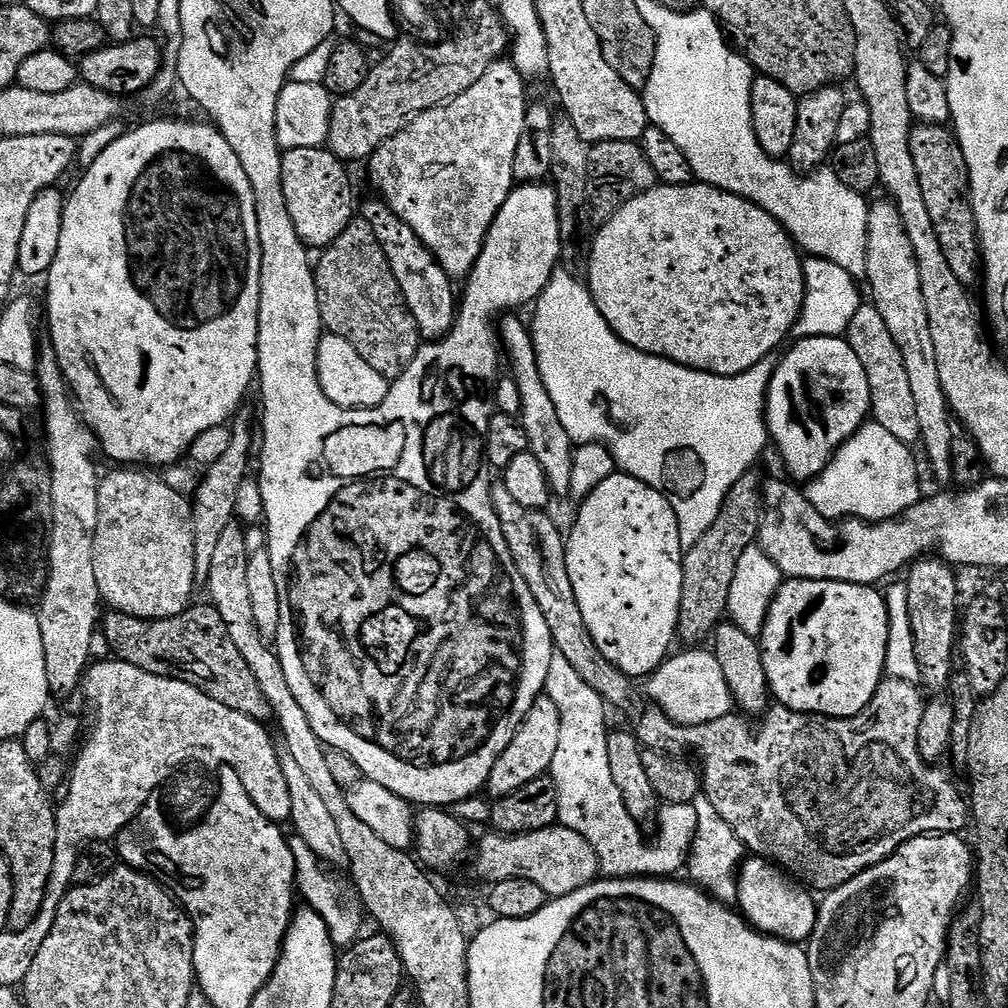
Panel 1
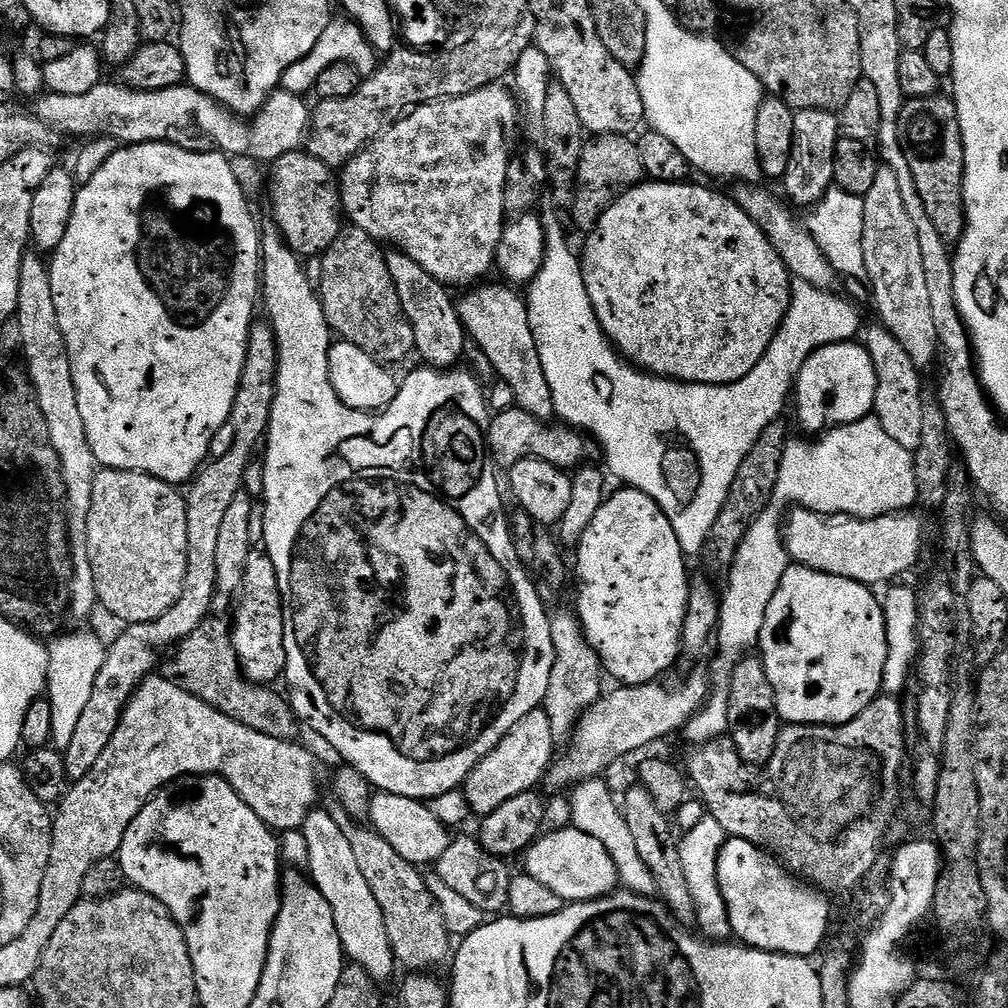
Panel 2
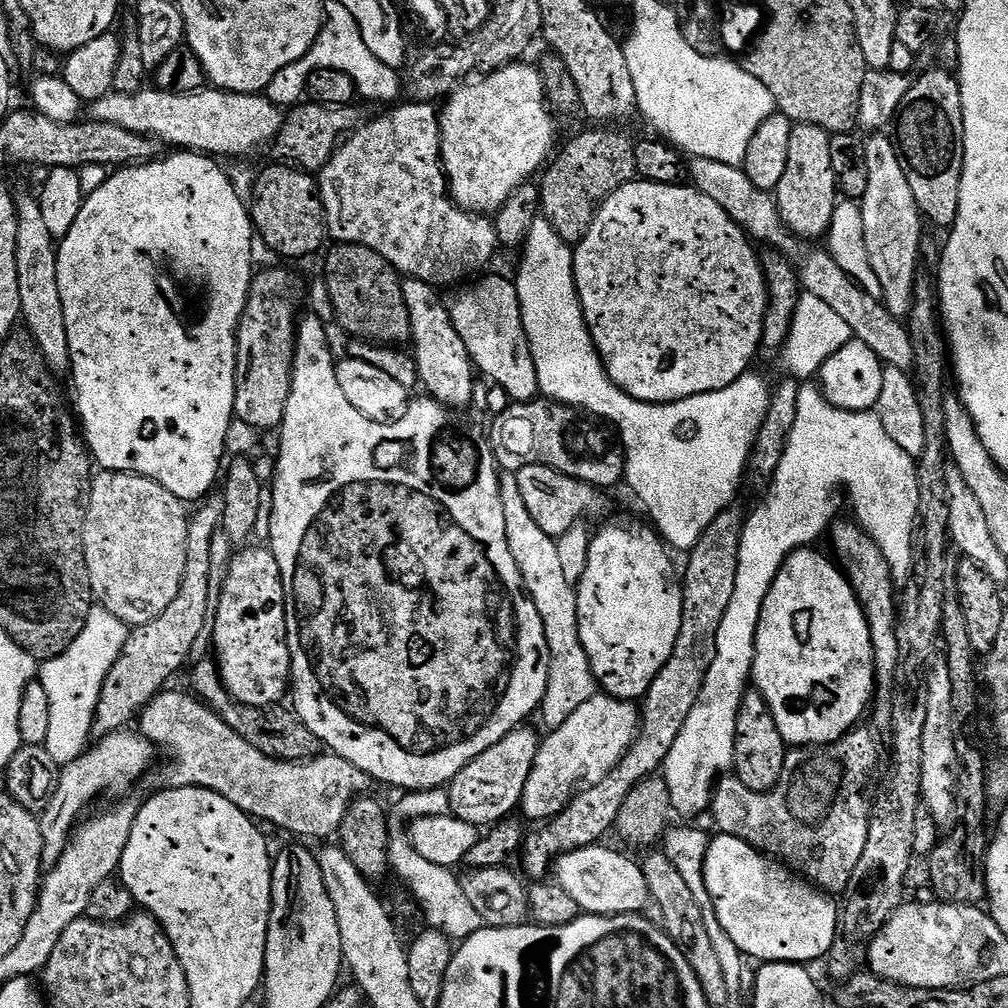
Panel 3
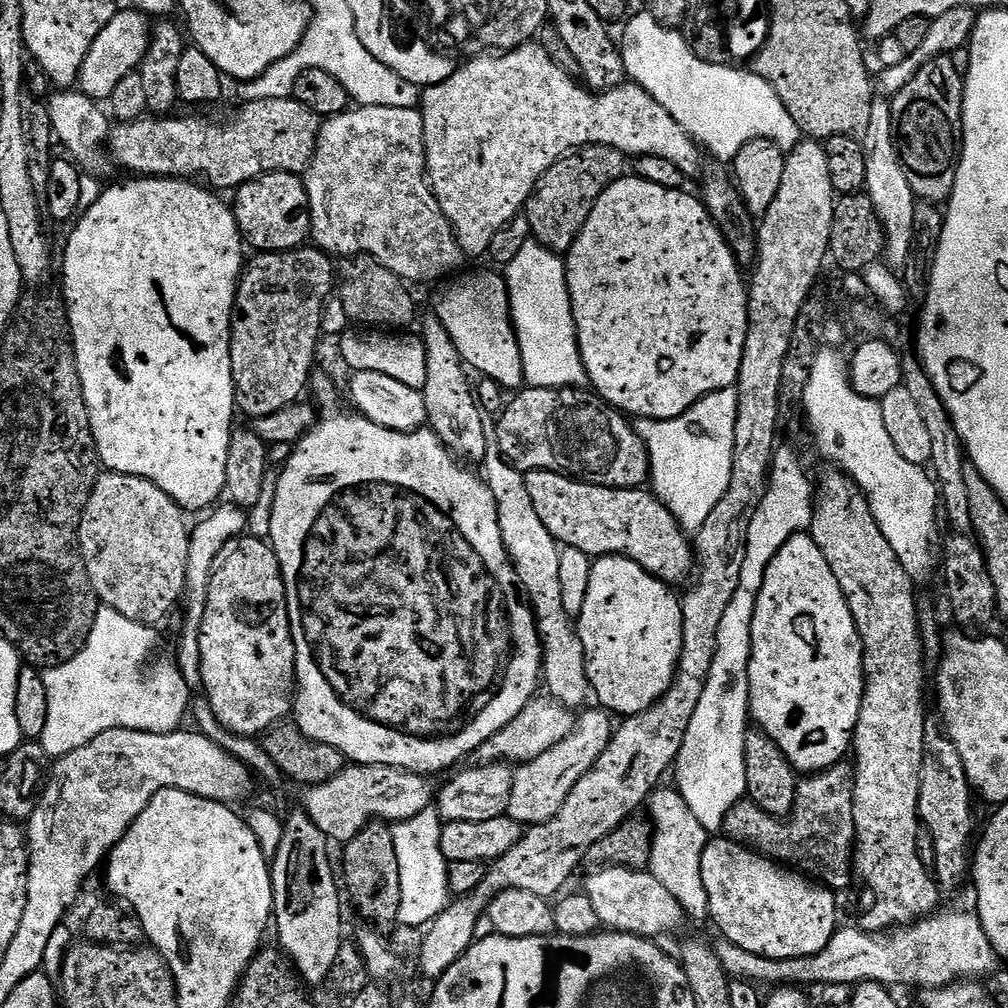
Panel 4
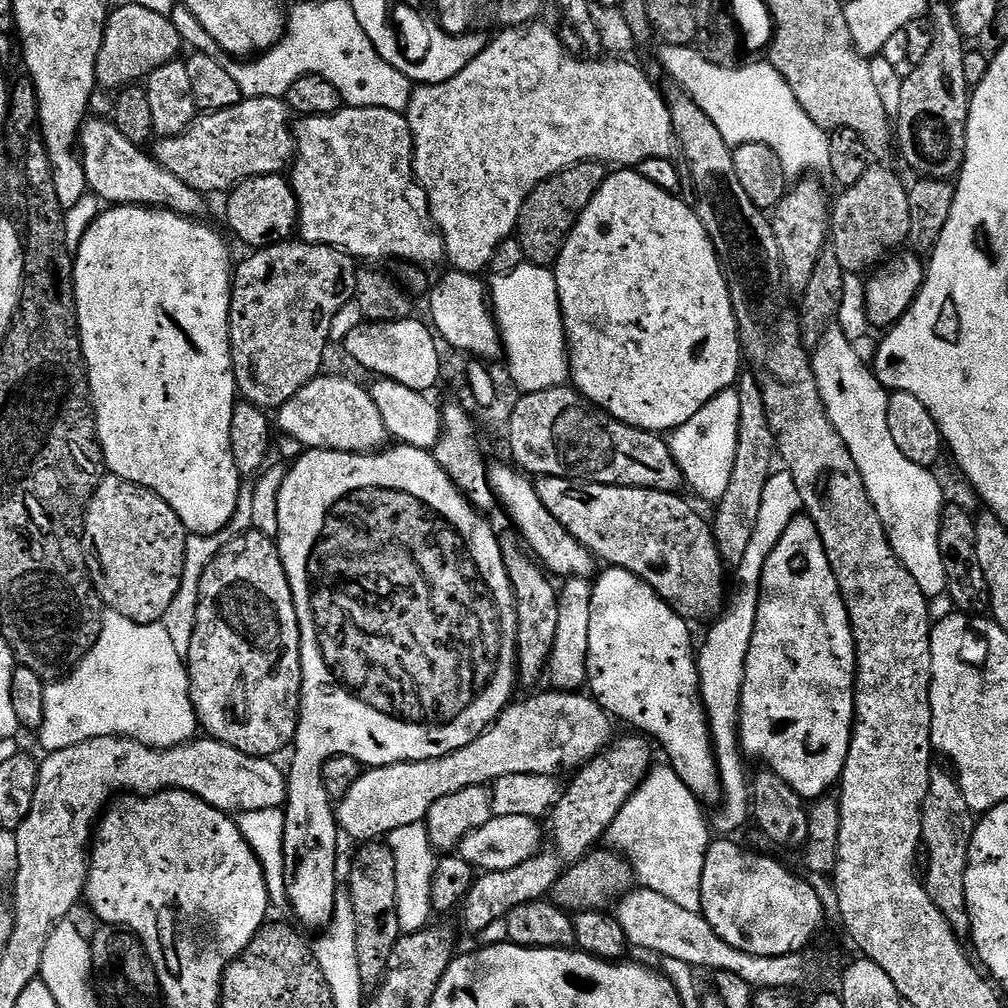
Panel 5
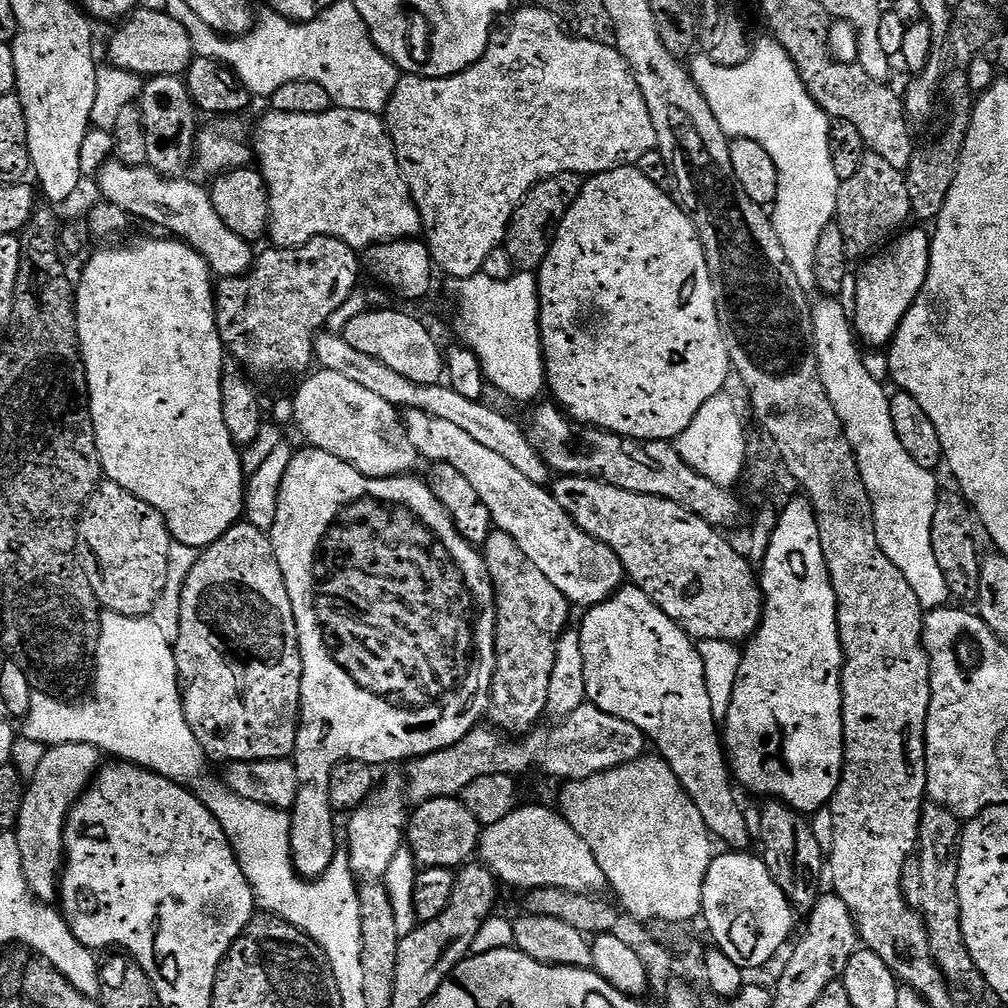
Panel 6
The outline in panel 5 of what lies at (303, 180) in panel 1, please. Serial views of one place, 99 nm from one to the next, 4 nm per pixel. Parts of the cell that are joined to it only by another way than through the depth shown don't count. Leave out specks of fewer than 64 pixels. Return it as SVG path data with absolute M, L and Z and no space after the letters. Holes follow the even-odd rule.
M283 175L252 176L231 189L226 199L228 199L228 205L224 208L224 216L228 219L228 228L248 247L248 250L269 248L275 244L283 244L285 240L293 239L298 228L299 208L292 185Z

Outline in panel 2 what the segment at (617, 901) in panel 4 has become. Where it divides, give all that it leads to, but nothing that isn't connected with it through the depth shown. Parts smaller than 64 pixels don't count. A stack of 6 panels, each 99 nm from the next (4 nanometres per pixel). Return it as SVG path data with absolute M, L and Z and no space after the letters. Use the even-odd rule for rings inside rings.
M575 826L567 827L541 835L523 857L523 871L538 878L542 886L554 890L565 902L598 900L609 895L618 884L614 858L610 858L606 846L602 846L598 838L590 838L590 834L578 831Z

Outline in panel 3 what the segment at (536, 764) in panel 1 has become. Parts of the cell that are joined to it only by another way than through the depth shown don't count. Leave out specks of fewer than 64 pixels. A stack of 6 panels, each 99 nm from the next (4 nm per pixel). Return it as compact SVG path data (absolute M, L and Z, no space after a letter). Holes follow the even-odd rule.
M521 726L506 734L502 742L490 746L490 750L482 750L447 785L451 815L477 826L491 826L511 817L519 809L522 790L526 788L526 778L530 778L541 743L539 735L536 737L528 726Z

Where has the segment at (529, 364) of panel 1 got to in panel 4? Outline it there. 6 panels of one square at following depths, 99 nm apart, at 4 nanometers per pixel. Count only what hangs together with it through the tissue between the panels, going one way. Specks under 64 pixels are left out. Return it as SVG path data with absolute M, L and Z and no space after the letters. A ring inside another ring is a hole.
M463 272L435 285L431 315L446 326L446 334L450 334L458 354L473 373L481 372L481 377L498 382L504 390L523 389L522 350L512 324L507 279L496 272Z

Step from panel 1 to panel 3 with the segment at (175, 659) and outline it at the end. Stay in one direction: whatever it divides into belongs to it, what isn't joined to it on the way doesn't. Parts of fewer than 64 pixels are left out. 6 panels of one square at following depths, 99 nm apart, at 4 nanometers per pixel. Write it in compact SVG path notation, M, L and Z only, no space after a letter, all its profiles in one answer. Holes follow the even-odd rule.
M215 659L200 660L193 663L191 668L193 688L191 691L203 700L213 712L217 712L222 718L222 722L226 722L226 726L230 726L230 730L234 730L234 734L238 734L243 740L250 742L250 746L254 746L254 750L262 750L262 754L275 760L313 760L315 756L321 755L320 739L316 737L314 730L310 730L310 726L306 726L306 722L300 720L291 707L255 708L233 700L230 693L224 688L220 669Z

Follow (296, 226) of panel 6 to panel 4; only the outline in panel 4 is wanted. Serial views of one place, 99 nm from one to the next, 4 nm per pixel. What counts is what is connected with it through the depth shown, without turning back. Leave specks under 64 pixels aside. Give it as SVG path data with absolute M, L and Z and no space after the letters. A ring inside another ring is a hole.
M356 106L337 116L327 117L320 126L314 160L317 165L320 163L320 176L324 179L310 192L315 211L341 208L341 220L334 221L328 228L326 248L333 257L367 256L413 285L443 281L461 267L462 253L456 233L426 183L428 163L424 157L424 119L419 108Z

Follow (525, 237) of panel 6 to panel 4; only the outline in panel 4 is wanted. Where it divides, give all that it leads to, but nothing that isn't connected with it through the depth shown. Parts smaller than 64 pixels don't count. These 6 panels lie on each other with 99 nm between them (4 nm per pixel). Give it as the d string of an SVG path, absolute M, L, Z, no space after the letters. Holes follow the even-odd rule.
M587 144L585 148L578 148L569 152L534 186L527 204L522 209L522 215L530 222L532 240L551 252L566 254L572 248L572 243L582 234L582 226L586 226L586 218L594 210L598 198L614 182L618 182L626 175L625 153L614 150L614 146L601 144Z

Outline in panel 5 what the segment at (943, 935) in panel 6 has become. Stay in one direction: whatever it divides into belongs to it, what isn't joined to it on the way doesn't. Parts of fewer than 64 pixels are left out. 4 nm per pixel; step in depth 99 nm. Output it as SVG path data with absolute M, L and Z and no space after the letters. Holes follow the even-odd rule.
M933 771L928 780L926 798L920 813L924 835L922 846L929 852L929 864L922 872L924 888L957 937L967 937L972 923L966 906L966 866L977 817L970 810L970 806L966 806L966 800L962 798L962 790L951 771Z

